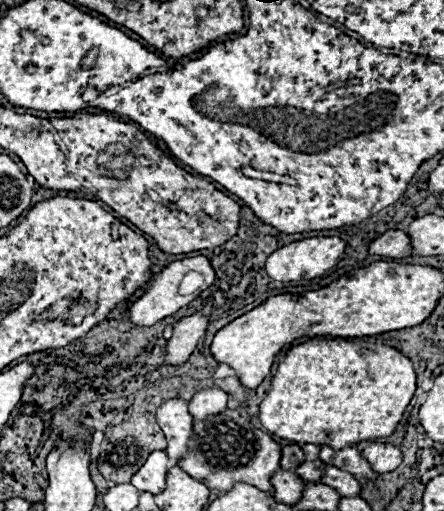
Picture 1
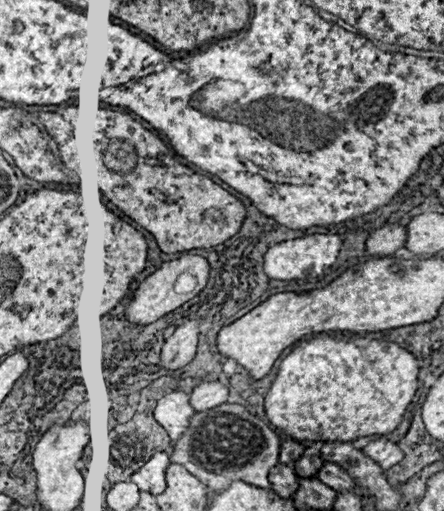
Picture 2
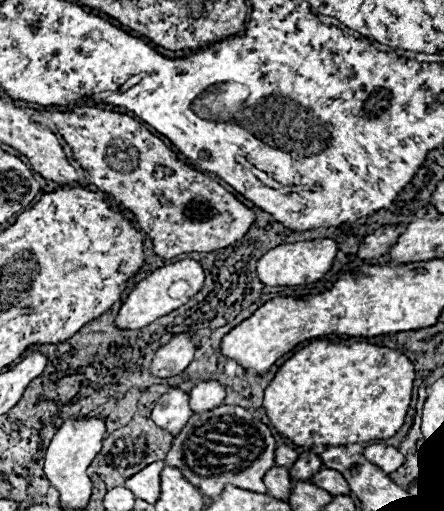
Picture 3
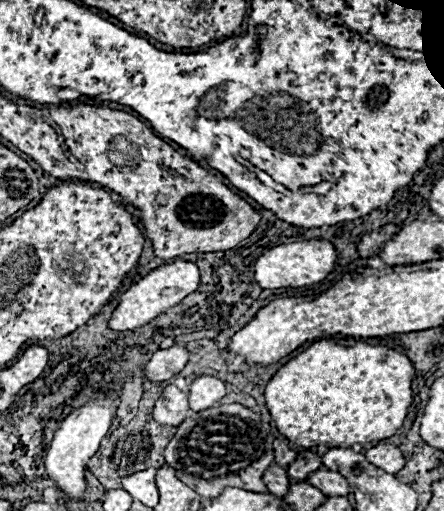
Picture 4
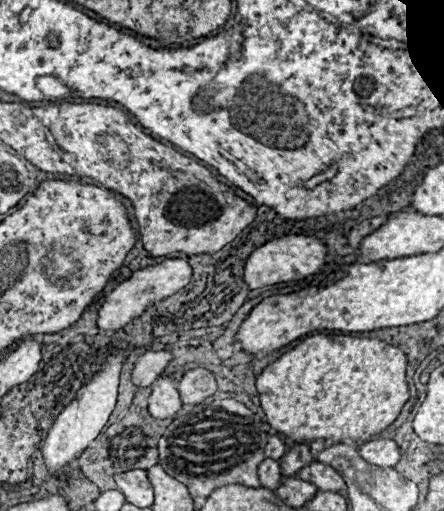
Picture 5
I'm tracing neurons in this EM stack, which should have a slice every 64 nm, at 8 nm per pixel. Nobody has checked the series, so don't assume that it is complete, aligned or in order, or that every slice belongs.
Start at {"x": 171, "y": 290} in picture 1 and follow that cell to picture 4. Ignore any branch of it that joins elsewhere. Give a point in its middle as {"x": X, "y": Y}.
{"x": 143, "y": 303}

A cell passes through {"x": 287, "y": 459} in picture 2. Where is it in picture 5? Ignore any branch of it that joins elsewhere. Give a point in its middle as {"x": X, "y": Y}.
{"x": 276, "y": 449}

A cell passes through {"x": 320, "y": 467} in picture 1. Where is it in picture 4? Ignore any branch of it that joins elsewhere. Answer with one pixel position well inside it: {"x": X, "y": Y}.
{"x": 300, "y": 470}

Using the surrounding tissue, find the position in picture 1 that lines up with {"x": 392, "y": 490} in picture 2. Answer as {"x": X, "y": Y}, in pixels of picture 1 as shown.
{"x": 392, "y": 494}

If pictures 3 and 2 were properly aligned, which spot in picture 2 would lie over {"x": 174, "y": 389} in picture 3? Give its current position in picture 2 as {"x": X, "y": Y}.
{"x": 176, "y": 386}

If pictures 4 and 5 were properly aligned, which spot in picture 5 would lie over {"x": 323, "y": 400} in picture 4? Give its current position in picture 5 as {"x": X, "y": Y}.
{"x": 316, "y": 395}

